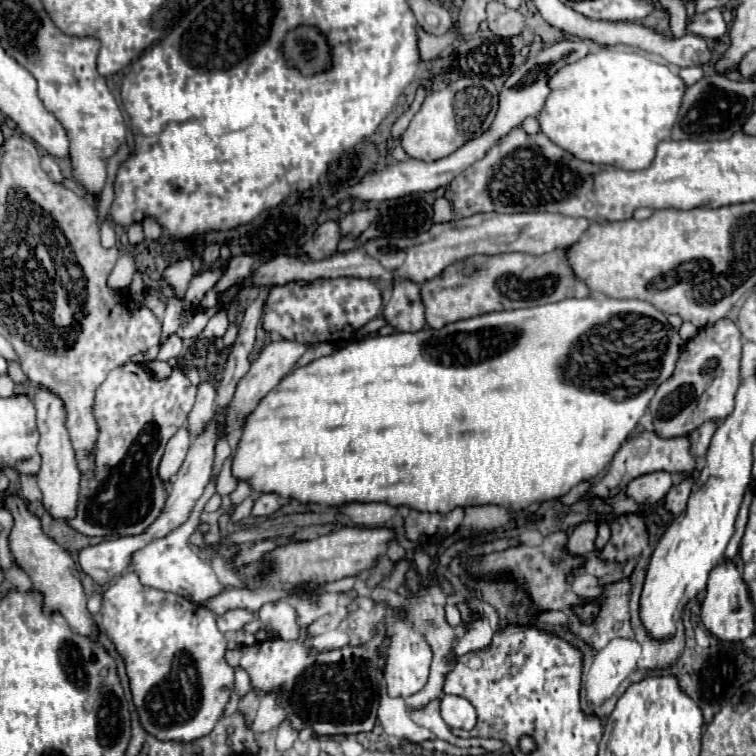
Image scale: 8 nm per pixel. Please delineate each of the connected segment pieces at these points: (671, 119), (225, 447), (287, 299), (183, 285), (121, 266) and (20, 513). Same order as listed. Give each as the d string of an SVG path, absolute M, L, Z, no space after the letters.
M607 46L597 48L589 56L561 68L561 72L549 80L549 86L551 94L539 116L541 132L579 160L625 170L641 170L653 162L657 144L671 136L671 128L677 120L683 94L687 90L683 78L667 64L659 64L657 60L645 56L645 52Z
M221 436L221 438L217 440L217 444L215 444L215 460L213 460L213 470L211 470L211 480L215 480L215 478L219 476L221 466L223 466L223 462L231 456L231 452L233 452L231 442L227 440L227 436Z
M319 278L313 282L287 282L283 286L271 286L269 296L263 306L263 328L267 332L275 332L285 340L297 340L301 344L313 346L319 342L347 342L353 340L357 330L361 330L369 320L379 316L383 310L381 290L375 280L365 278Z
M185 258L185 260L179 260L177 264L169 266L163 274L163 278L173 286L175 290L175 296L177 298L183 298L185 296L185 290L193 278L193 266L191 266L191 260Z
M125 252L121 254L121 258L117 260L111 276L109 276L109 284L117 290L125 290L129 292L129 284L131 284L131 278L135 274L135 254L133 252Z
M9 496L7 508L11 510L11 514L15 518L15 526L9 536L9 548L11 548L15 562L29 574L29 578L33 582L29 592L37 592L43 596L45 614L59 612L75 634L93 636L97 630L97 624L95 624L91 612L87 610L87 594L81 586L81 578L79 578L73 558L59 544L55 544L51 538L47 538L43 534L39 518L27 510L25 502L19 496Z

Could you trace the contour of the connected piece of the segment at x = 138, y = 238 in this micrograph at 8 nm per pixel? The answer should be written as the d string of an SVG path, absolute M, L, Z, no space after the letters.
M133 222L127 226L127 234L129 234L129 244L137 246L139 242L143 242L143 226L139 222Z

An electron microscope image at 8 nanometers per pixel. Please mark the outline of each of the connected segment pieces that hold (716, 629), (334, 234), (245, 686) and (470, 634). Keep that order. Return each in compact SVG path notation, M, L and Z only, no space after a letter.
M723 562L721 566L717 566L711 572L705 602L701 604L701 620L703 620L703 626L719 640L743 642L745 638L749 638L753 634L753 630L755 630L753 602L751 602L747 584L743 582L743 578L733 562Z
M327 220L327 222L319 224L315 234L305 242L303 252L309 252L309 256L313 256L313 260L321 260L321 256L331 256L337 250L339 240L341 240L339 222L335 228L335 222Z
M237 668L235 670L235 692L237 692L237 696L243 698L249 690L251 690L251 682L249 682L247 672L241 670L241 668Z
M481 614L481 618L477 618L477 620L473 620L471 624L465 626L465 634L463 634L463 638L455 640L453 652L459 658L459 656L463 656L467 652L481 650L483 646L491 644L491 638L493 638L493 630L491 630L487 618Z

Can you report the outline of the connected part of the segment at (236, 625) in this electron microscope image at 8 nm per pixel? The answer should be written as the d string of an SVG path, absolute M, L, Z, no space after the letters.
M227 610L225 614L217 616L217 626L221 628L221 632L233 634L233 632L241 630L243 624L251 622L253 618L255 618L255 614L251 614L247 610Z

